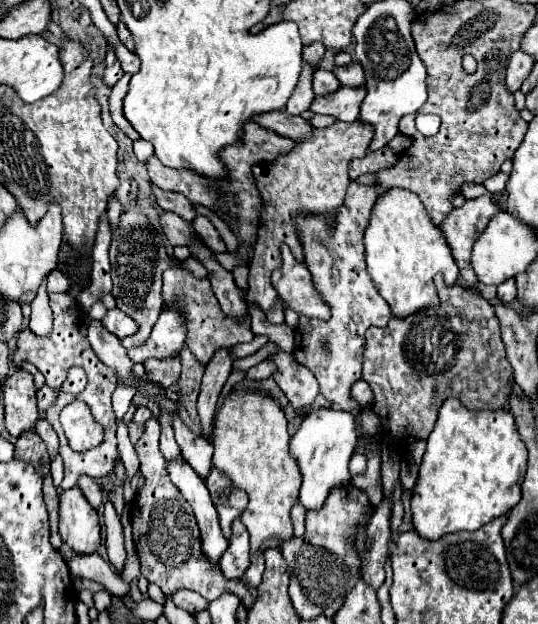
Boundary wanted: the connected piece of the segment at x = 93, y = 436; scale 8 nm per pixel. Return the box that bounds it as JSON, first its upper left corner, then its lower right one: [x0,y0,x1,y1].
[60,400,102,452]

